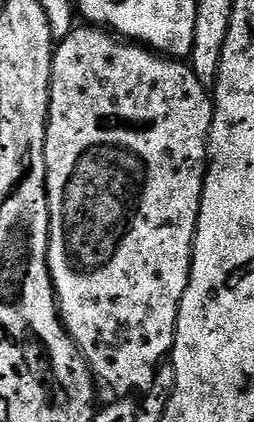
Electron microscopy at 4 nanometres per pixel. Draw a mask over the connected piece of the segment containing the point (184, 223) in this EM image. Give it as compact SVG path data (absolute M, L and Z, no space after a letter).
M92 25L74 26L73 32L56 44L53 53L53 72L51 73L51 89L49 90L49 122L45 125L45 168L47 169L47 193L49 194L49 272L53 278L53 288L57 294L57 310L61 313L61 322L65 324L66 331L76 343L77 348L85 357L94 376L101 379L114 391L117 397L133 397L151 389L157 371L170 358L177 332L177 318L183 301L183 293L189 284L189 270L193 264L193 239L197 235L197 218L201 212L201 194L205 188L205 173L209 156L209 136L213 129L213 100L210 92L195 77L192 66L188 62L178 61L172 57L157 54L148 47L140 46L132 41L126 41L102 28Z

